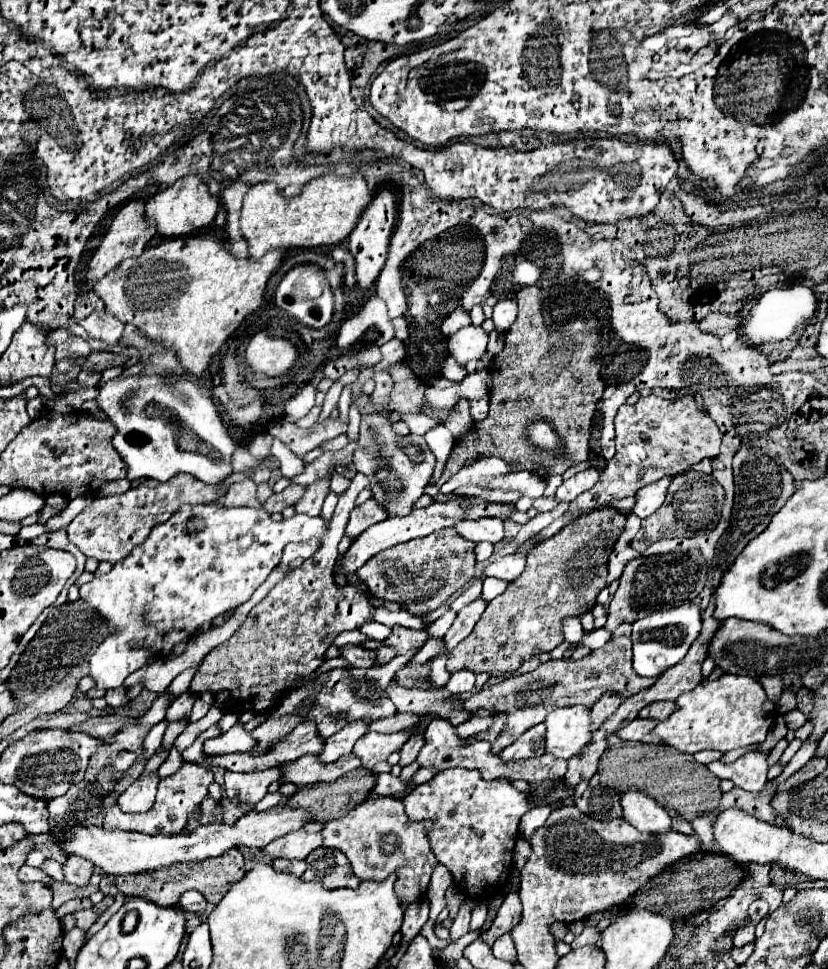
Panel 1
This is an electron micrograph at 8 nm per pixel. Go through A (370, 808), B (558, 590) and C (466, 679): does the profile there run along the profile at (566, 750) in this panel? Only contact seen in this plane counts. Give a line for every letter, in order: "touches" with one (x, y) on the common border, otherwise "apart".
A: apart
B: apart
C: apart

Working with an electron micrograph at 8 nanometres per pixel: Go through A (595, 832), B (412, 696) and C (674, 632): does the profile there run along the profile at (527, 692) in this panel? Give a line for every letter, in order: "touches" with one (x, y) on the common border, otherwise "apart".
A: apart
B: touches (464, 706)
C: touches (632, 658)

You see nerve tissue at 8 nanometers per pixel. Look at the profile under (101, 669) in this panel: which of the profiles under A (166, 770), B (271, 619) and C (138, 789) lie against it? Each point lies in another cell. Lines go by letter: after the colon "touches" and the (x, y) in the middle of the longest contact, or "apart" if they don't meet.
A: apart
B: touches (325, 532)
C: apart

